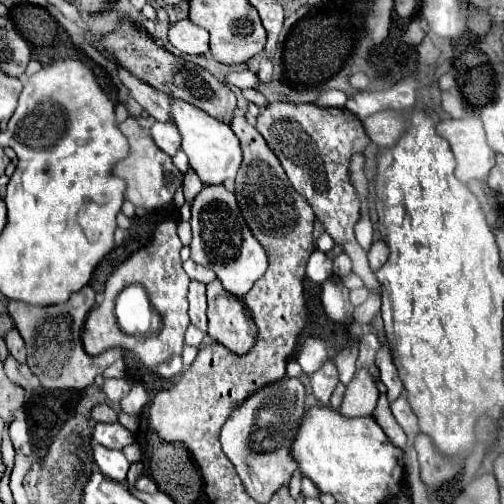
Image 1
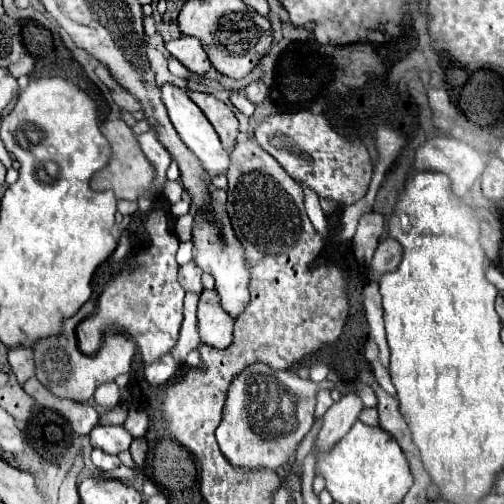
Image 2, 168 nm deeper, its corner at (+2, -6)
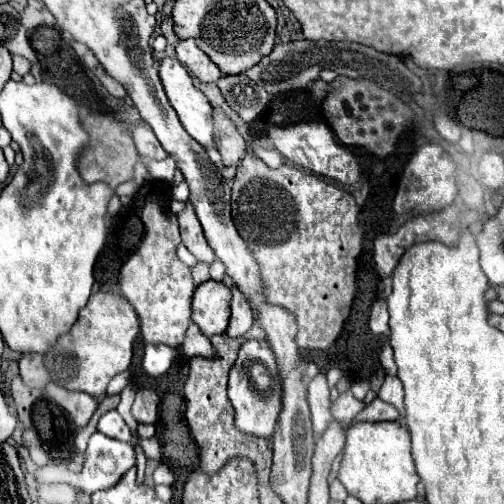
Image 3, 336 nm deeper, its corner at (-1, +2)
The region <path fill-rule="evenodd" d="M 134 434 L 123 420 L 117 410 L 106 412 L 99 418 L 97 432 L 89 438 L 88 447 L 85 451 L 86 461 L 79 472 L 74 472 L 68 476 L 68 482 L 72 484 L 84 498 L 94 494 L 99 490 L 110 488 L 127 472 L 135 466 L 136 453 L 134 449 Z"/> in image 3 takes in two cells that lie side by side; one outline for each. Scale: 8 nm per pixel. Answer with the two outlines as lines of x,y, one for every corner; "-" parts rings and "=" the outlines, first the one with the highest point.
117,410
106,412
99,418
97,431
108,436
108,438
113,438
113,440
128,443
132,447
135,446
134,434
=
98,431
89,438
85,454
82,470
68,476
68,482
84,498
112,487
137,461
134,447

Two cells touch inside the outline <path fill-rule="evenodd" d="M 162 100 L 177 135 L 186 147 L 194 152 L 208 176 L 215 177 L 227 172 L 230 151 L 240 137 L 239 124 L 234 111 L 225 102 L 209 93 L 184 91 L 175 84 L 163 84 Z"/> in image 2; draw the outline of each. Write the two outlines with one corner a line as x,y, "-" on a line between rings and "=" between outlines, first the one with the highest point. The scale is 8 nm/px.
163,84
162,100
166,106
169,119
173,123
177,135
181,137
186,147
194,152
197,159
200,160
202,167
205,168
208,176
215,177
227,172
230,165
230,153
224,150
221,139
215,129
212,127
211,122
207,120
205,113
201,108
191,100
187,91
182,90
175,84
=
197,91
187,92
191,100
205,113
221,139
224,150
230,153
237,139
240,137
239,124
234,111
225,102
209,93

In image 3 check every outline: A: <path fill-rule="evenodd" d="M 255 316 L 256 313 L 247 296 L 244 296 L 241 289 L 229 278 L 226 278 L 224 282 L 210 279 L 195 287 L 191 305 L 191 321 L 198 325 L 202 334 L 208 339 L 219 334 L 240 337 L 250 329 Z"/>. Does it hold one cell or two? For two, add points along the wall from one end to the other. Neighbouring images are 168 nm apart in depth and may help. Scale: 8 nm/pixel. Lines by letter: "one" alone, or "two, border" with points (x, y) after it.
A: two, border (224, 282), (231, 296), (229, 302), (229, 322), (225, 333)

